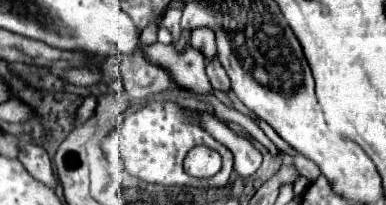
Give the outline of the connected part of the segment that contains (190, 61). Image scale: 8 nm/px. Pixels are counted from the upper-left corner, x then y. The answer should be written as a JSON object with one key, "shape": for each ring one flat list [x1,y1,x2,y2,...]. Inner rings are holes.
{"shape":[[152,44,148,48,142,48,148,56,148,60,164,66,174,82,186,90,192,90,196,94,208,94,214,92,208,78,206,78,206,58,196,48,188,48,184,54,174,50,174,46,166,44]]}

